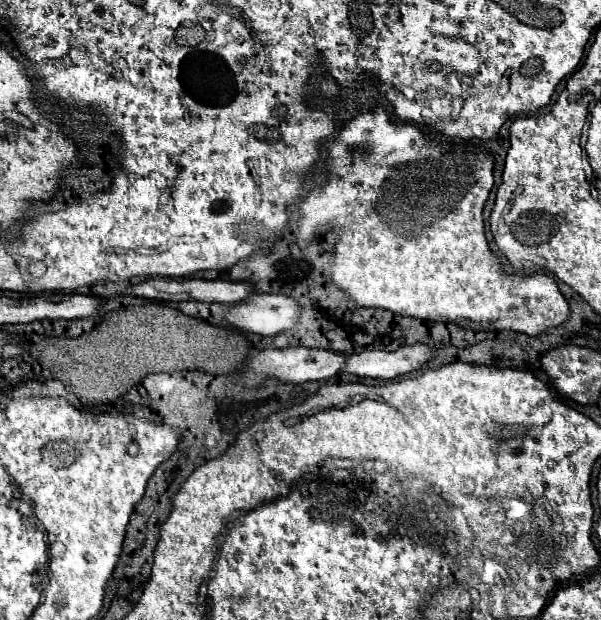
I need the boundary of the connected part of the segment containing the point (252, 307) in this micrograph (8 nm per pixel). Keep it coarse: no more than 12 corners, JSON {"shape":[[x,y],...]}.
{"shape":[[253,294],[227,320],[275,336],[297,324],[301,306],[281,294]]}

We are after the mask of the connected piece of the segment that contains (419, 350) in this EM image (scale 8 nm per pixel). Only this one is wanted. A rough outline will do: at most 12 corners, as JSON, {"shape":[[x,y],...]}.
{"shape":[[425,344],[349,356],[345,372],[395,378],[433,360]]}

